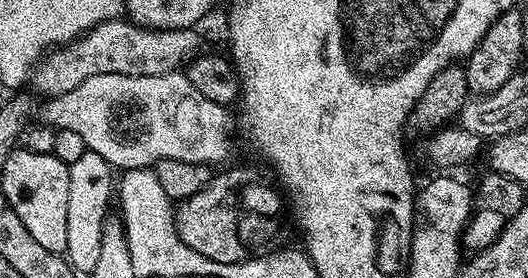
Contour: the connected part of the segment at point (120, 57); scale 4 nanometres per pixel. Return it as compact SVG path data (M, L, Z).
M123 17L111 18L68 45L45 54L30 75L30 86L44 94L40 96L53 98L62 92L70 92L70 88L78 88L78 84L82 84L82 80L90 80L90 76L174 74L201 53L200 38L196 33L195 29L147 30L145 26L138 26Z

